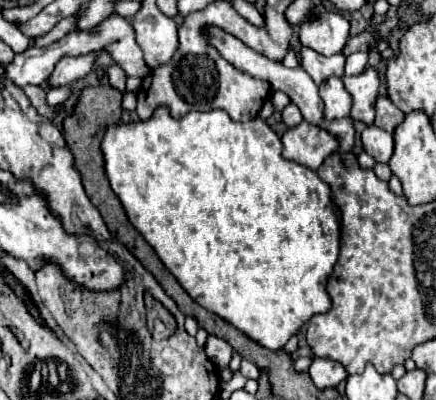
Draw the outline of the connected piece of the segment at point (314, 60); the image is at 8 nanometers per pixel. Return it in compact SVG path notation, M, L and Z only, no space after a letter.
M301 47L301 67L307 71L307 75L319 85L325 79L329 79L331 75L343 77L343 67L345 67L345 57L341 53L333 55L333 57L323 57L319 53L315 53L313 49Z

